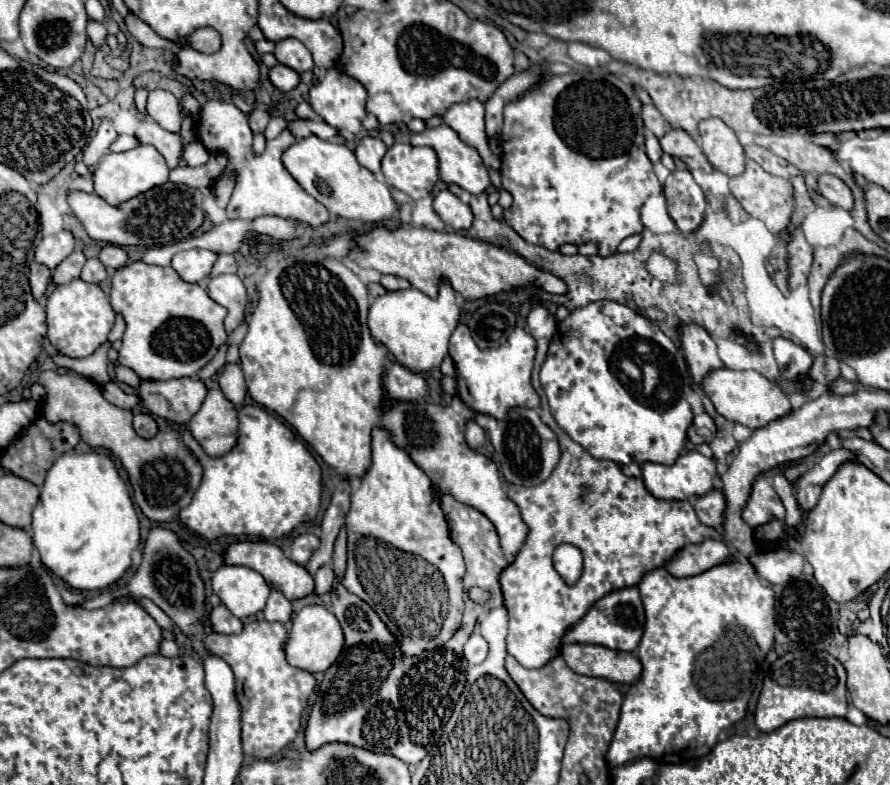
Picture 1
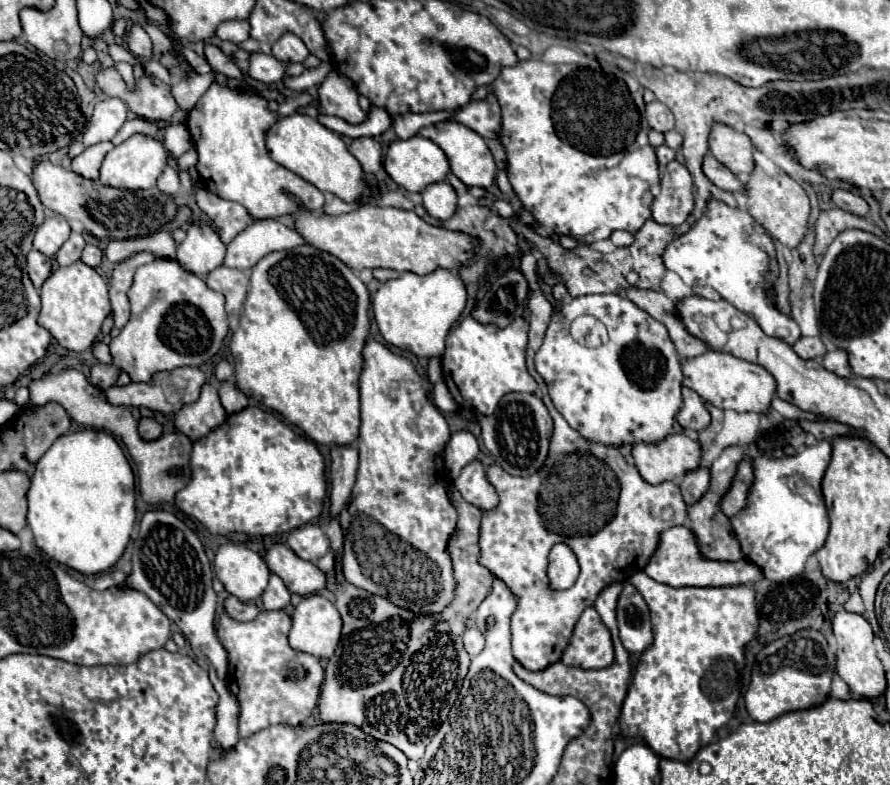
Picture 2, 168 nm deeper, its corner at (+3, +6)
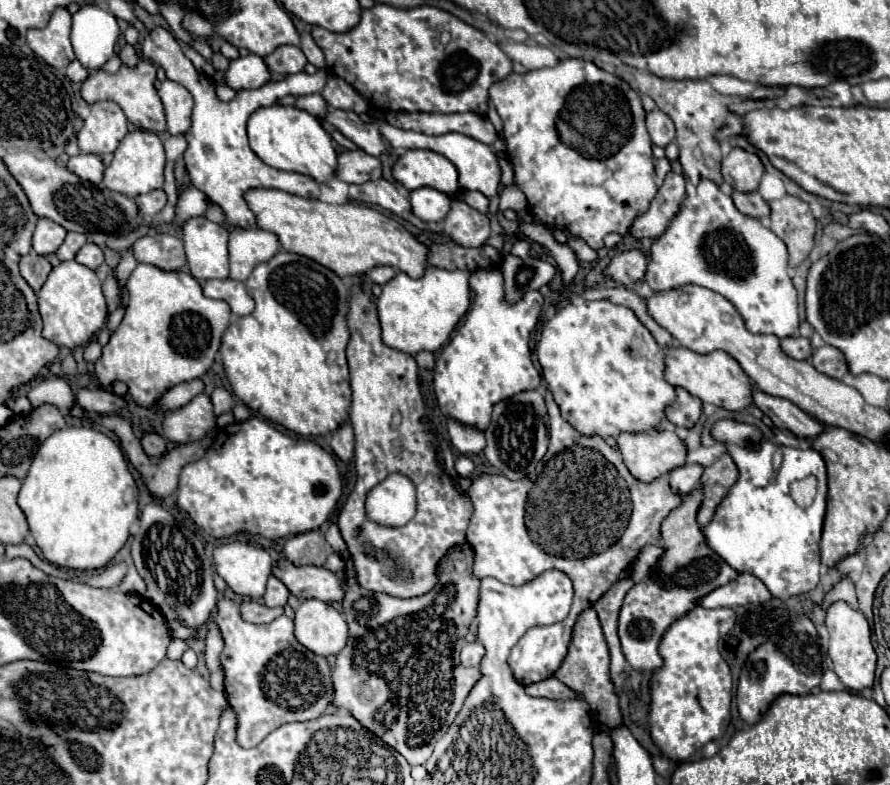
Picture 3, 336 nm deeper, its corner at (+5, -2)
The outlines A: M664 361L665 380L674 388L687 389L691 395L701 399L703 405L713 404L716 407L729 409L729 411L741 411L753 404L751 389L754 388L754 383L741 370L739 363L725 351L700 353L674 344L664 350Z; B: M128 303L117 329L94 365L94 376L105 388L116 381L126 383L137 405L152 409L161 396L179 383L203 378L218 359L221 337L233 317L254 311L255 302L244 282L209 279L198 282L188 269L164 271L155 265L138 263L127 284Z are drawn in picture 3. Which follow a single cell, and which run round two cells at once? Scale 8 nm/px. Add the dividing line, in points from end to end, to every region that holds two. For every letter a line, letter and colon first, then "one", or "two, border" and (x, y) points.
A: one
B: two, border (201, 283), (202, 291), (211, 298), (223, 300), (228, 305), (233, 316)

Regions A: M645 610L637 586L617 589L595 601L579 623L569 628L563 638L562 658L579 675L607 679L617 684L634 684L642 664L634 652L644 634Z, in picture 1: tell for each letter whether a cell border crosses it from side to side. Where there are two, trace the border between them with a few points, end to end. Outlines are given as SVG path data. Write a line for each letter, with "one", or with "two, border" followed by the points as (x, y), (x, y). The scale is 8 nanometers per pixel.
A: two, border (563, 644), (568, 642), (588, 642), (633, 653)

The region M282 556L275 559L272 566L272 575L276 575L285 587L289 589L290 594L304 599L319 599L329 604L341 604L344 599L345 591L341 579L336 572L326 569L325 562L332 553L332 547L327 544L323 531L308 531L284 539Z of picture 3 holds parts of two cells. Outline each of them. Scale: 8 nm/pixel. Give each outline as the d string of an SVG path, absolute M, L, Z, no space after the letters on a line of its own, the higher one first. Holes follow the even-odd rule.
M321 530L290 536L283 543L285 547L281 555L293 565L321 567L332 553L332 547L327 544Z
M279 556L272 566L272 575L276 575L290 594L304 599L319 599L329 604L341 604L345 591L336 572L325 566L298 566Z

